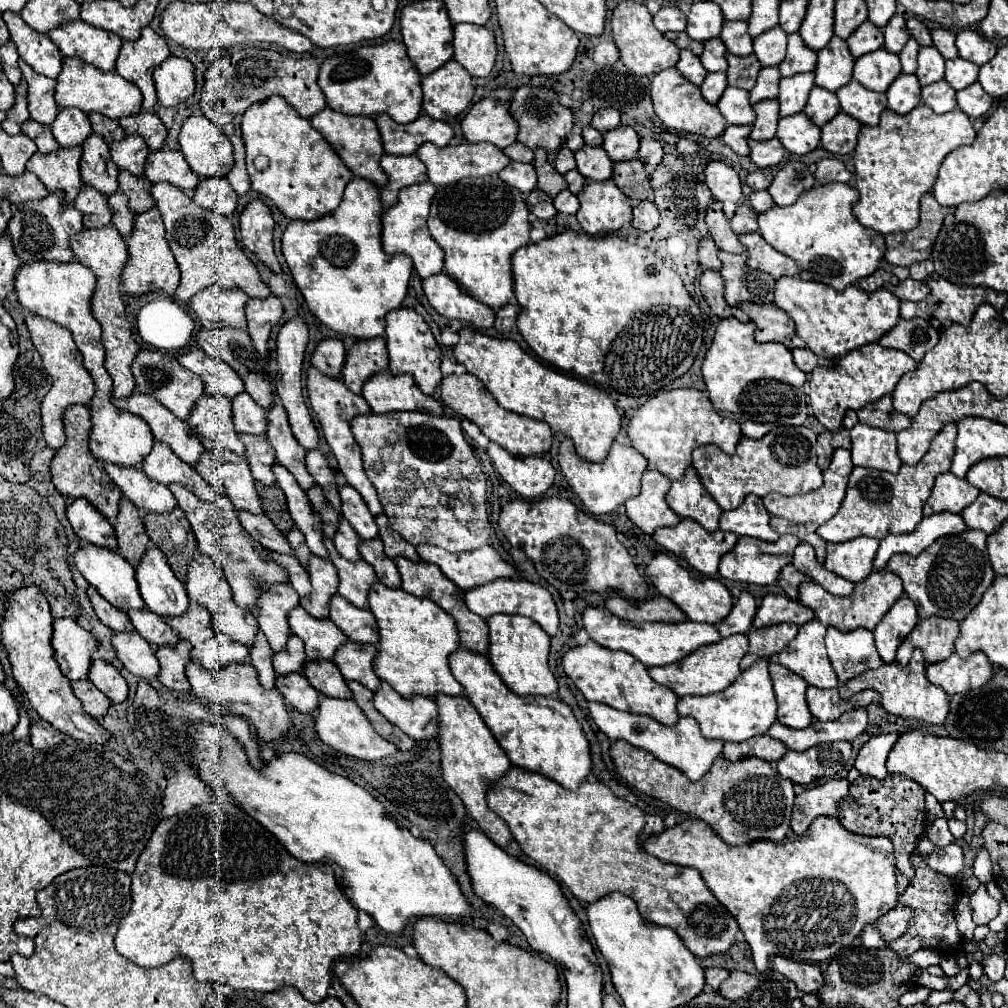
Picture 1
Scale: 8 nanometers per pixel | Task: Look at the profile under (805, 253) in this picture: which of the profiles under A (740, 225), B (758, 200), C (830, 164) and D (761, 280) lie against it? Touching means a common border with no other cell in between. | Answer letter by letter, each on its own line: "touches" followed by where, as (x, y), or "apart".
A: touches (757, 222)
B: touches (766, 210)
C: touches (831, 182)
D: apart

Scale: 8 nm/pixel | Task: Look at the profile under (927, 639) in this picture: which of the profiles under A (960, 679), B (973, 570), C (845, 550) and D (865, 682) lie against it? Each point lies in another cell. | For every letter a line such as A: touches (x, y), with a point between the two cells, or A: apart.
A: touches (939, 660)
B: touches (941, 617)
C: apart
D: touches (910, 658)

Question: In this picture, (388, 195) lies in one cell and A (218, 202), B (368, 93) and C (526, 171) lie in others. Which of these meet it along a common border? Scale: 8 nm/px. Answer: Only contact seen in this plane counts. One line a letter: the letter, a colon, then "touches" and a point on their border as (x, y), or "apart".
A: apart
B: apart
C: apart

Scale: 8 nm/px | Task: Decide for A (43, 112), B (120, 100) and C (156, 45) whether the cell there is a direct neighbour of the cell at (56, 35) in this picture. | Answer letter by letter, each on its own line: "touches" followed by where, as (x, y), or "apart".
A: apart
B: touches (88, 63)
C: touches (118, 54)

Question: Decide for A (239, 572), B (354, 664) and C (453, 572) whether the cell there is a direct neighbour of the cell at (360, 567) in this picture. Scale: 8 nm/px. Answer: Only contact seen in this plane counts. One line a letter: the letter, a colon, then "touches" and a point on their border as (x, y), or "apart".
A: apart
B: apart
C: apart

